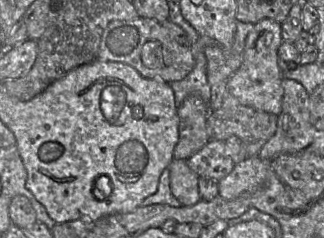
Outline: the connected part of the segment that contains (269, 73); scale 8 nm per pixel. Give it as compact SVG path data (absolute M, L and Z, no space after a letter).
M262 19L253 25L247 35L239 68L227 81L227 91L242 105L279 115L282 110L284 90L283 71L278 63L278 48L281 45L281 24L273 19Z

